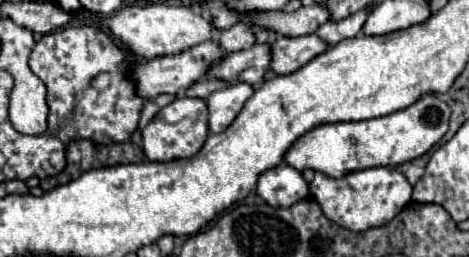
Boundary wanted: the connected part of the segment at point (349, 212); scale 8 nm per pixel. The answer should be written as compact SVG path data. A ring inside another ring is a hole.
M376 166L376 168L350 172L338 180L316 172L314 180L310 182L310 194L322 206L324 214L332 222L354 232L364 232L388 224L410 202L412 186L404 178L404 174L398 172L396 168Z

